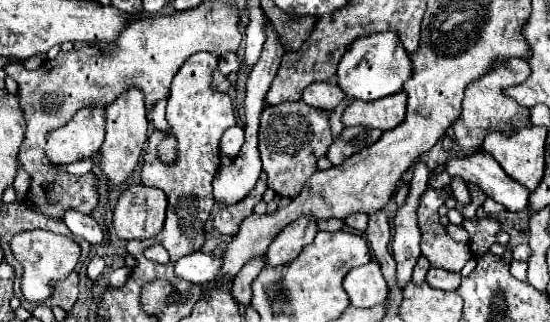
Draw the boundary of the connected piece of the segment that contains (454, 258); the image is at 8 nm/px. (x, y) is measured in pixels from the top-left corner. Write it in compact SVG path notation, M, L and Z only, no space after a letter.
M428 186L426 192L420 198L420 206L418 206L418 224L422 230L422 256L428 258L432 268L444 268L448 272L460 272L464 268L464 264L472 258L470 254L470 246L468 244L458 244L454 242L448 234L446 228L440 224L440 216L438 216L438 208L450 198L450 192L446 188L432 188Z

